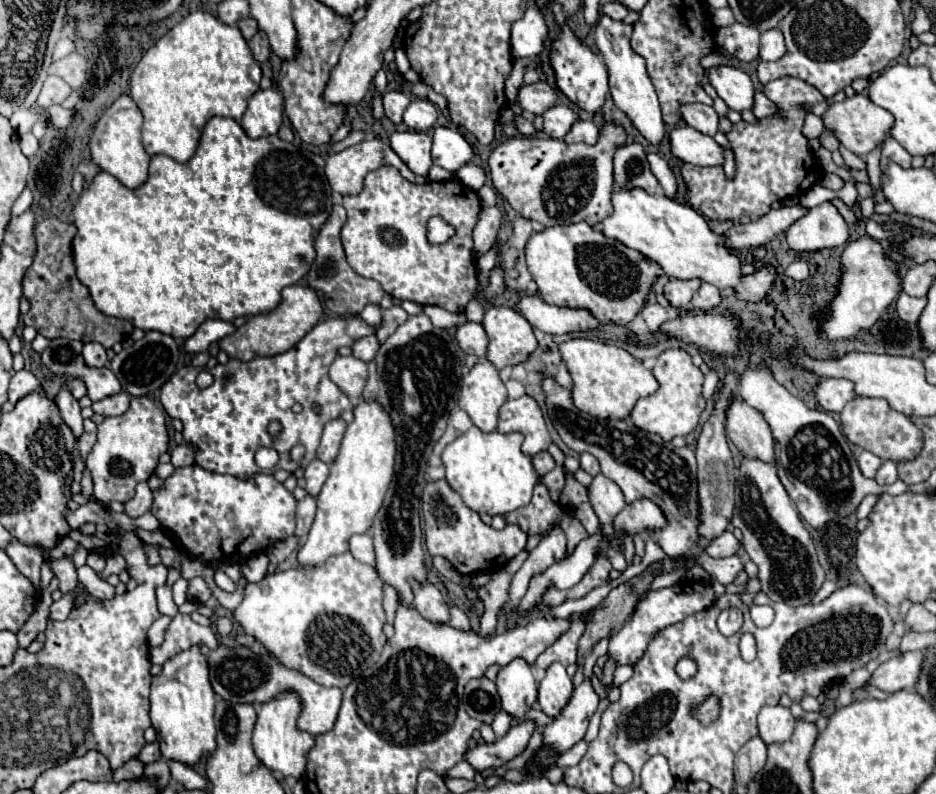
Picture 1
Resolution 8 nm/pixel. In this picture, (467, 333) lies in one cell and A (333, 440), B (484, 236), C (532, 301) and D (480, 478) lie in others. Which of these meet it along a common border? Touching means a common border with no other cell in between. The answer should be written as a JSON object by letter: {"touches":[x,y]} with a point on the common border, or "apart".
{"A":"apart","B":"apart","C":"apart","D":"apart"}

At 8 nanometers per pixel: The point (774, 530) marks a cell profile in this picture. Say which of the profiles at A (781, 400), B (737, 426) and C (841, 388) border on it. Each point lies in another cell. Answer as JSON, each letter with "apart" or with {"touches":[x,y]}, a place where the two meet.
{"A":{"touches":[788,495]},"B":{"touches":[759,458]},"C":"apart"}

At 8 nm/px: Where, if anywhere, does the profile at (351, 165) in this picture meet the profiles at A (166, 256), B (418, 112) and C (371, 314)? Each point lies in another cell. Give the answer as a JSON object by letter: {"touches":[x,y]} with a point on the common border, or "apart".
{"A":{"touches":[327,178]},"B":"apart","C":"apart"}

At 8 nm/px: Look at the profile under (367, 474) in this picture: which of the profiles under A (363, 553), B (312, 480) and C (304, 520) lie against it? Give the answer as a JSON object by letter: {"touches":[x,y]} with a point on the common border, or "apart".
{"A":{"touches":[354,535]},"B":{"touches":[323,482]},"C":{"touches":[312,521]}}

